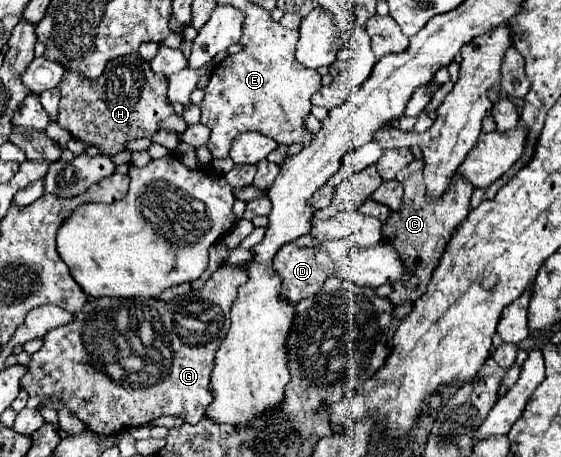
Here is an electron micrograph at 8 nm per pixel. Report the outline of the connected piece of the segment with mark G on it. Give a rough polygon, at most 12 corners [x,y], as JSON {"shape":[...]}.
{"shape":[[244,265],[160,301],[160,349],[124,369],[114,299],[52,329],[20,385],[88,429],[194,425]]}

